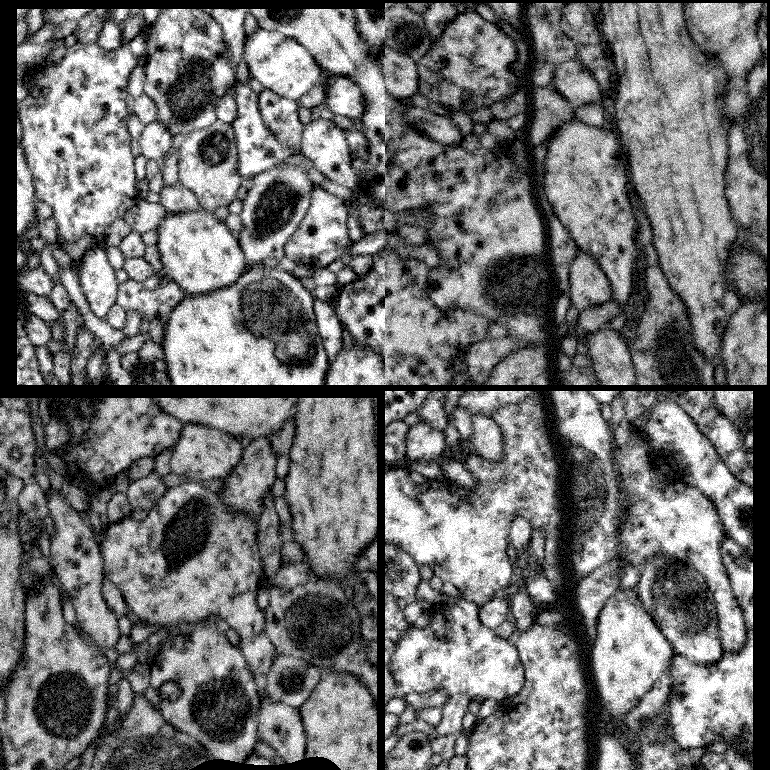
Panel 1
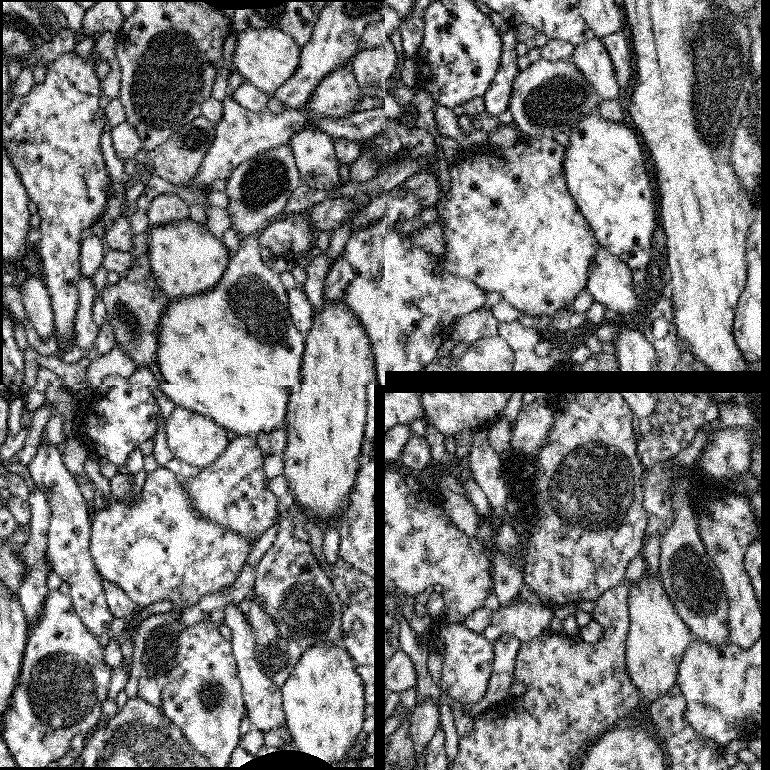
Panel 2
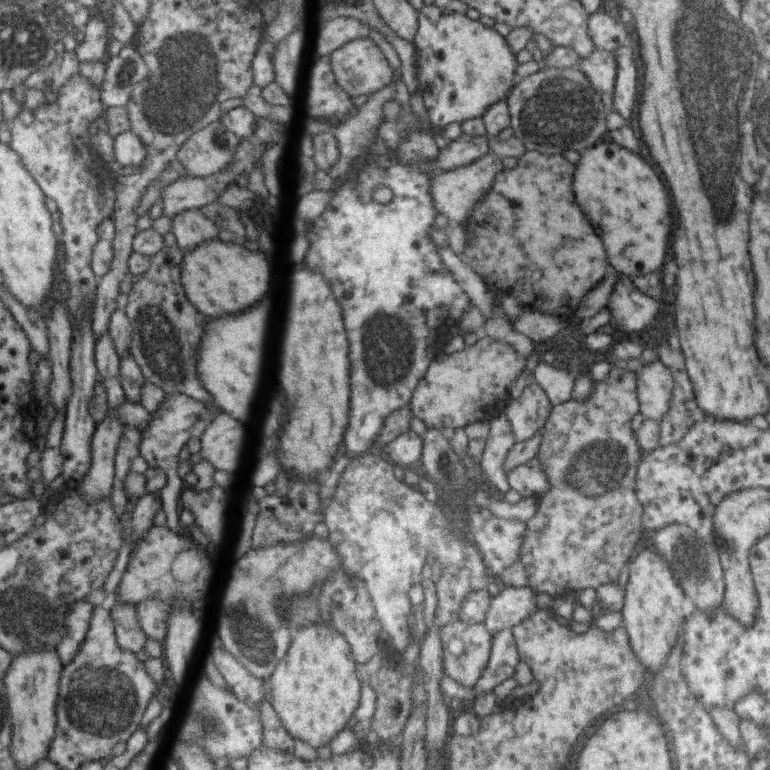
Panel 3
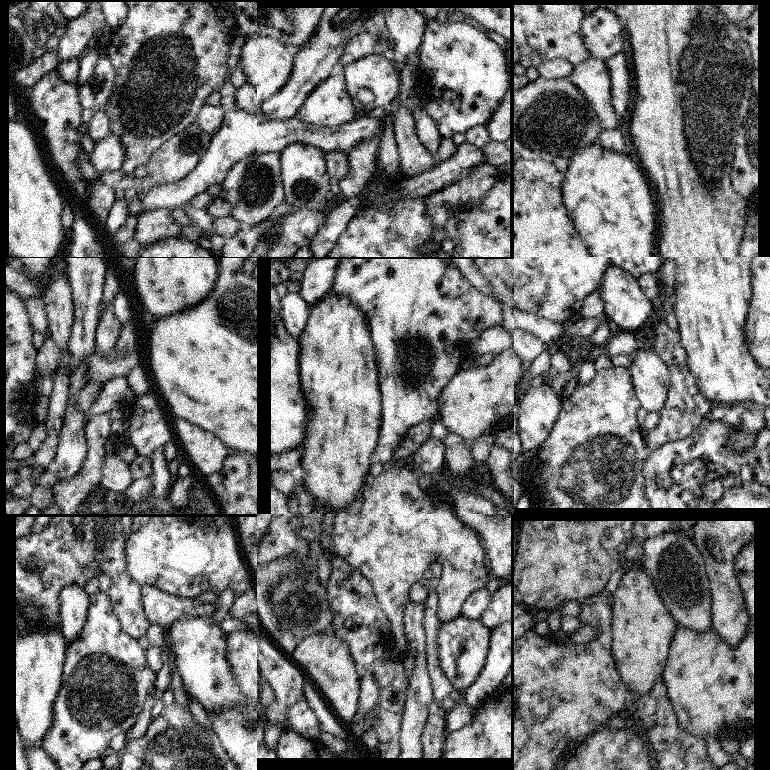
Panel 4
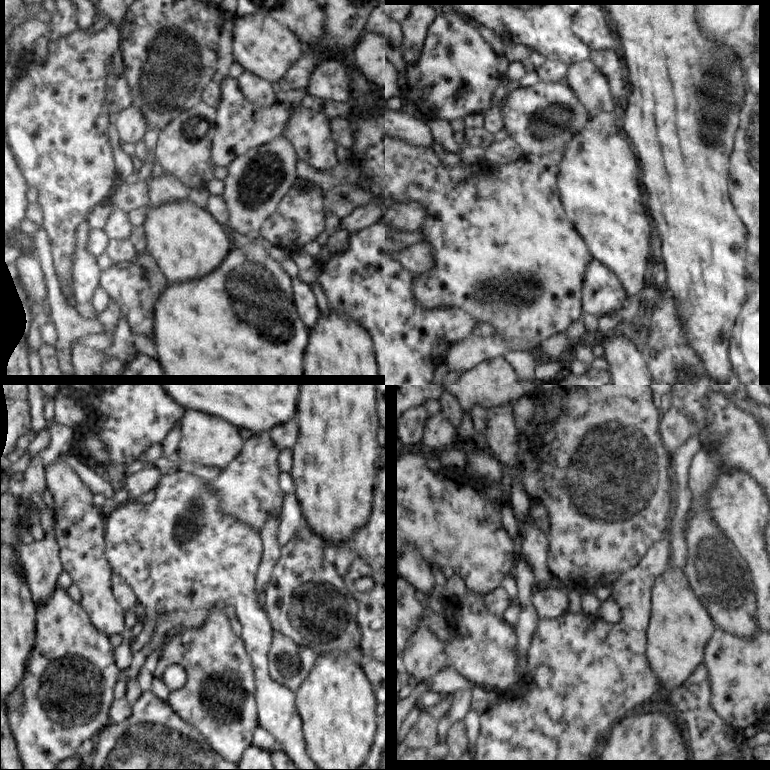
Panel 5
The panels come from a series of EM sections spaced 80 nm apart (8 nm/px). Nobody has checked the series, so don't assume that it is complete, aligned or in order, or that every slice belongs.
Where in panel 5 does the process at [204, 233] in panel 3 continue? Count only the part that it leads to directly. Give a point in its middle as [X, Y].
[162, 189]

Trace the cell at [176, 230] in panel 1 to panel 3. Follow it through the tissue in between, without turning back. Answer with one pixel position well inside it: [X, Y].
[222, 278]

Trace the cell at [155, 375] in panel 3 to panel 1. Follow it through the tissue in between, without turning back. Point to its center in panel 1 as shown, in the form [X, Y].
[155, 306]

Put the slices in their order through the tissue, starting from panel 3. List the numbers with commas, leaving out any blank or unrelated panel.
3, 4, 2, 5, 1

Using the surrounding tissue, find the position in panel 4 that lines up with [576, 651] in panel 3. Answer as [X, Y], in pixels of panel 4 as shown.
[561, 665]

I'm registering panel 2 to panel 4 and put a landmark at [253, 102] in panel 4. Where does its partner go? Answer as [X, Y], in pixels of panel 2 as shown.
[255, 98]

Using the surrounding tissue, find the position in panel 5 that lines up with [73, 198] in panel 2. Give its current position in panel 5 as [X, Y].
[74, 187]

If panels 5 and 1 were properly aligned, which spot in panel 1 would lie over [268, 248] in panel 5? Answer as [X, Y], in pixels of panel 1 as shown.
[288, 265]

